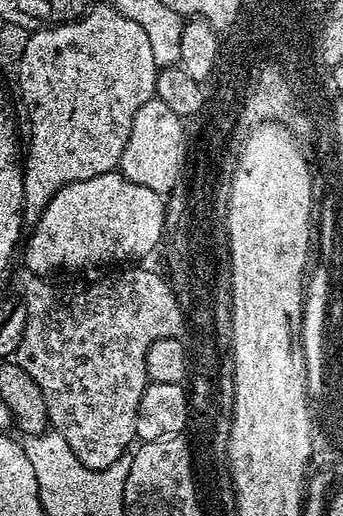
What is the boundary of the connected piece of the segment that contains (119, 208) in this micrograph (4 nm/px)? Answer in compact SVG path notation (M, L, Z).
M113 172L111 174L103 174L102 176L94 176L90 180L82 180L81 182L75 182L70 184L66 188L62 188L55 196L50 200L50 204L46 204L46 212L42 212L42 216L38 220L36 226L31 227L30 233L32 234L22 246L22 254L24 250L24 262L28 265L27 273L32 276L48 276L51 275L51 270L80 270L83 266L108 266L113 264L132 264L135 258L144 258L156 245L159 244L160 238L165 237L165 207L166 202L161 195L150 192L150 188L142 188L142 184L134 184L129 178L125 178L123 174L119 172Z

